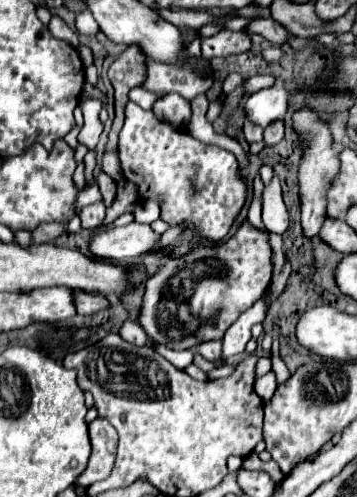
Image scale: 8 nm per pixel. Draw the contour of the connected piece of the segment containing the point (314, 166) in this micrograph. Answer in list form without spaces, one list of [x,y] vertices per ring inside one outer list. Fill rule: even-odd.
[[[296,111],[294,113],[294,129],[302,141],[304,157],[300,163],[298,183],[300,183],[300,201],[302,201],[302,235],[312,239],[318,235],[318,227],[322,225],[322,215],[326,215],[326,187],[330,187],[330,179],[338,173],[338,153],[332,149],[332,133],[326,123],[318,119],[312,111]]]

